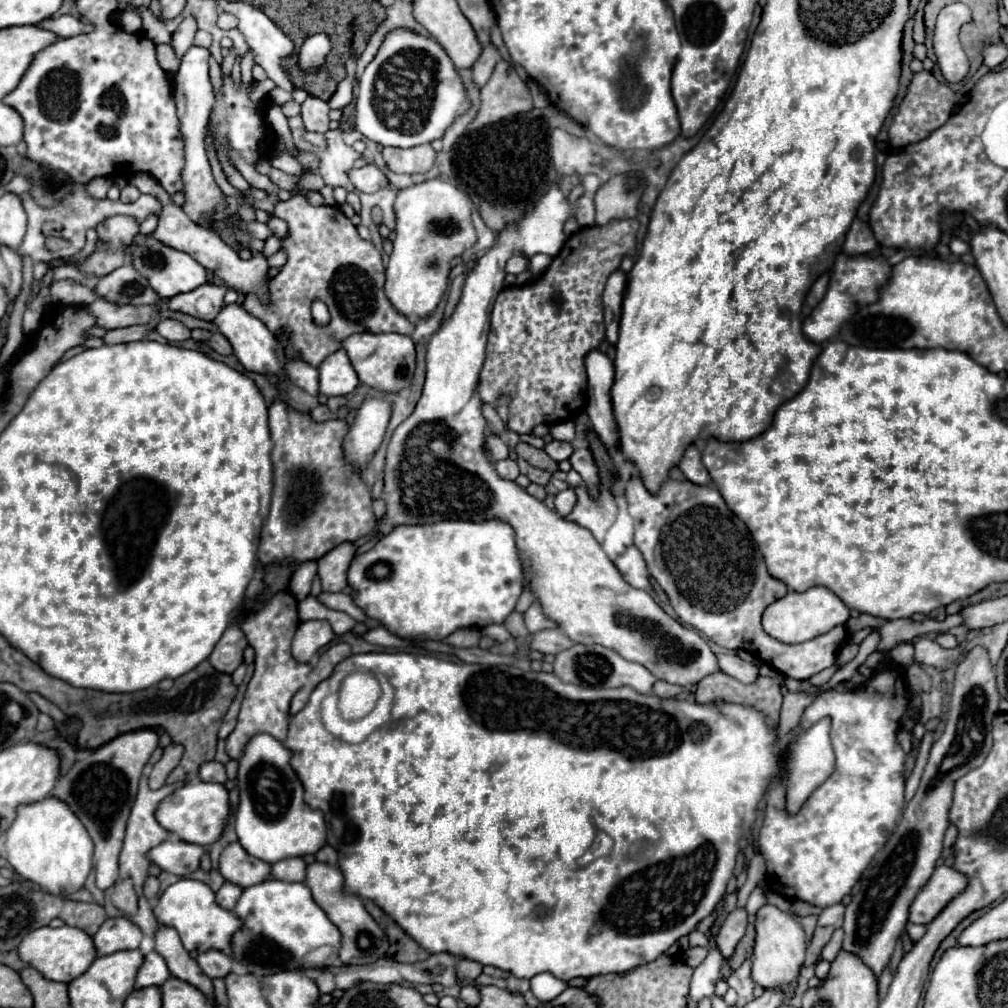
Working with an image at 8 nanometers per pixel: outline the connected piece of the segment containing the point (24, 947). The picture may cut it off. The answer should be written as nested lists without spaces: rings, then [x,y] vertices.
[[[63,925],[63,927],[57,927],[57,929],[41,927],[41,929],[31,931],[21,941],[17,953],[25,963],[39,969],[43,973],[43,977],[47,977],[51,981],[63,981],[63,983],[71,983],[73,979],[83,975],[97,957],[93,937],[87,935],[83,929],[71,927],[71,925]]]

